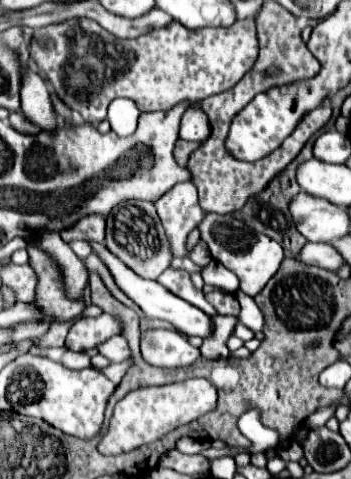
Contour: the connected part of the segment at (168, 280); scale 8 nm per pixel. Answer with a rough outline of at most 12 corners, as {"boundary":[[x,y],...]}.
{"boundary":[[167,268],[157,280],[209,316],[217,310],[185,270]]}

